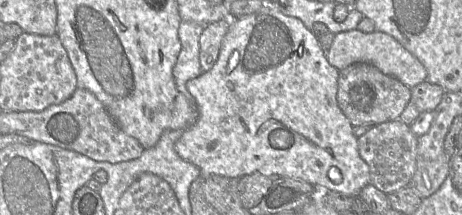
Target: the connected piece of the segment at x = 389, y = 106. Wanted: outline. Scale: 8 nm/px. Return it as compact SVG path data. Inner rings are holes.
M355 63L339 70L337 103L351 125L376 125L399 119L411 100L411 89L368 63Z

